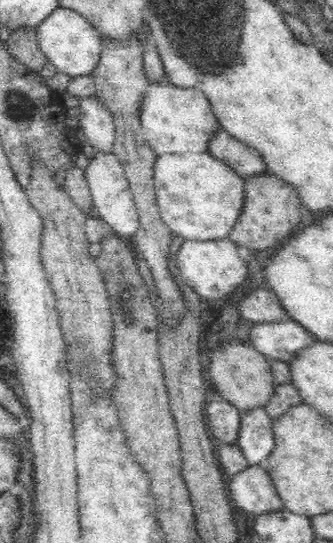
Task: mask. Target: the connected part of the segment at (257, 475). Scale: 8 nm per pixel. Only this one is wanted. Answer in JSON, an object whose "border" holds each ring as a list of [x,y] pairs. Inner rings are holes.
{"border":[[[260,463],[248,465],[232,477],[226,477],[226,491],[232,501],[254,515],[284,507],[276,495],[276,487],[272,485],[268,471]]]}

